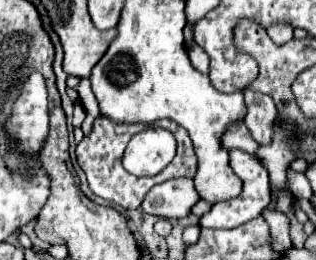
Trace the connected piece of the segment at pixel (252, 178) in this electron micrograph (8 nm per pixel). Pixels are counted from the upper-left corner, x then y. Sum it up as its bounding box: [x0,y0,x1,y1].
[199,150,271,228]

